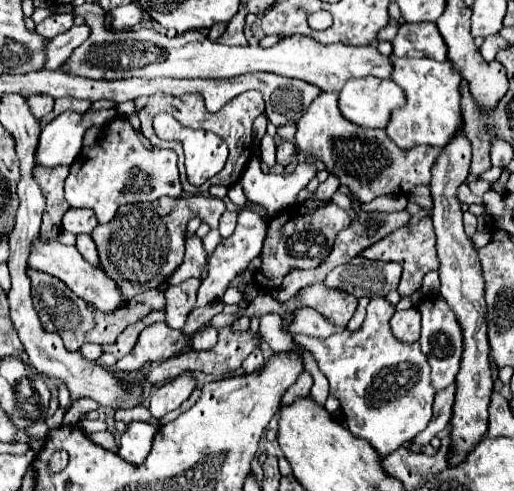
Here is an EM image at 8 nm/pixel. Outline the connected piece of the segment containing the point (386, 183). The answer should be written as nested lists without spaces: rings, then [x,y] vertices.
[[[320,93],[310,103],[308,111],[296,123],[294,141],[306,155],[318,157],[320,161],[324,161],[328,171],[338,175],[340,183],[348,185],[350,193],[354,197],[358,197],[362,203],[372,201],[374,197],[380,197],[380,195],[386,195],[386,193],[408,193],[414,185],[420,185],[420,183],[428,185],[430,183],[430,169],[436,163],[436,157],[440,155],[440,147],[432,147],[432,145],[418,145],[414,149],[402,151],[394,145],[394,141],[390,141],[386,137],[384,129],[364,129],[364,127],[350,123],[348,119],[342,117],[342,113],[338,109],[338,93]]]

